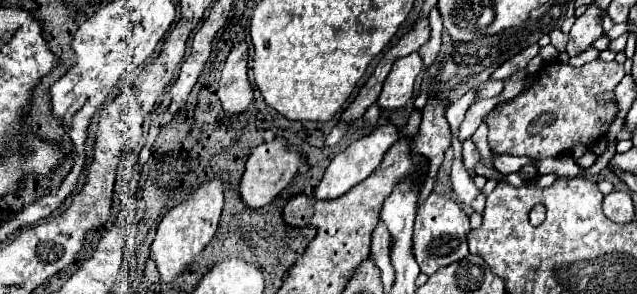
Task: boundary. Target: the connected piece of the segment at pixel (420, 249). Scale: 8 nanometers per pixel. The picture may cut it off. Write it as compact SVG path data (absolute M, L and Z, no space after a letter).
M431 191L431 195L419 207L419 213L415 219L415 233L413 233L413 255L421 267L421 273L433 275L439 267L445 267L463 259L469 253L465 243L467 231L469 231L467 213L449 197Z

